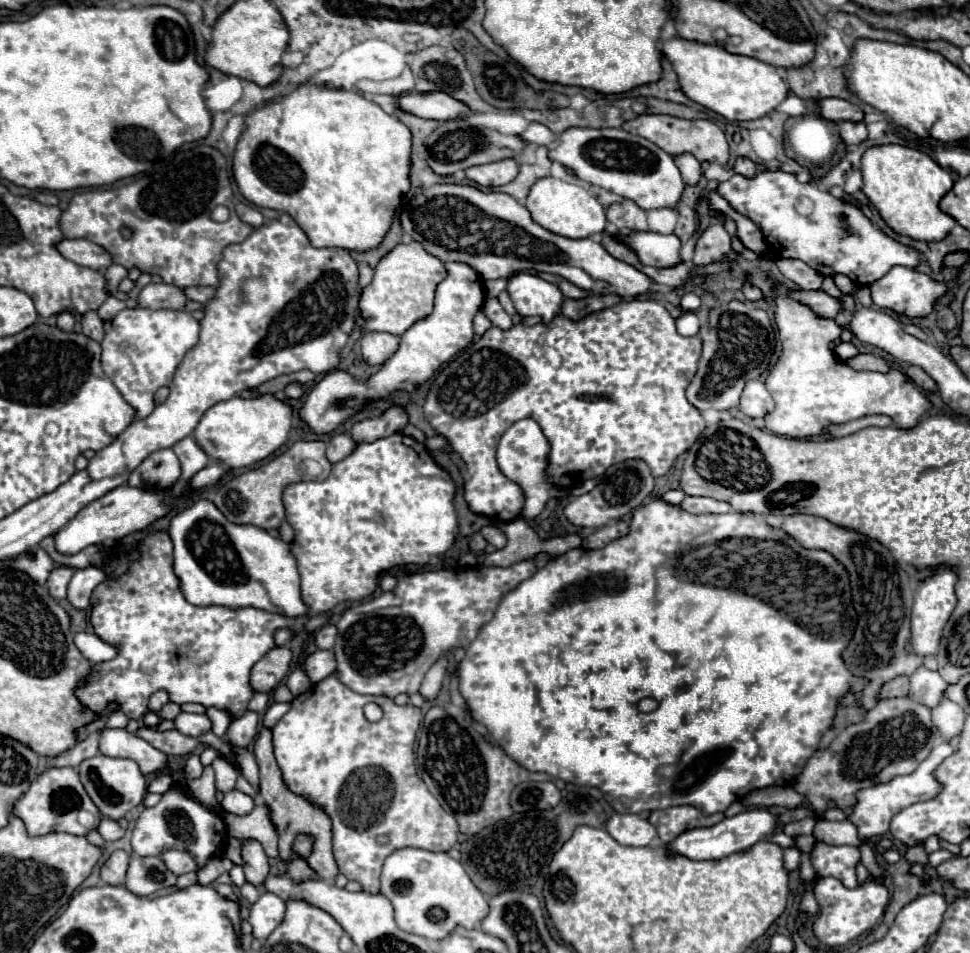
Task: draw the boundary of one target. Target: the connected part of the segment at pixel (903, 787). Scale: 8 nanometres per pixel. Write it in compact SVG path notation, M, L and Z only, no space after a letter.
M941 742L941 744L937 744L937 746L931 750L931 754L919 764L919 768L917 768L913 774L897 776L897 778L893 778L893 780L887 782L887 784L877 784L877 786L873 786L873 788L863 788L861 792L857 792L857 794L855 794L855 800L857 800L857 802L853 804L851 814L847 816L847 820L857 826L859 838L861 838L863 842L867 842L867 840L885 836L885 834L889 832L889 822L891 822L891 818L893 818L899 810L903 810L903 808L907 808L907 806L911 806L911 804L915 804L915 802L923 802L923 800L933 798L933 796L939 792L939 784L937 784L937 780L933 778L933 770L935 770L947 756L951 756L951 754L953 754L953 746L951 746L949 742Z

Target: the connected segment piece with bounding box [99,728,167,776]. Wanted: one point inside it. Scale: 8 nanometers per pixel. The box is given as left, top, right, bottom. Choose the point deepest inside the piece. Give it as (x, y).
(119, 743)

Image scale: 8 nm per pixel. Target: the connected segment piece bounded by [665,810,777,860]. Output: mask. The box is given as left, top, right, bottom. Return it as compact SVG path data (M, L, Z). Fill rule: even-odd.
M745 810L733 818L721 820L715 826L689 828L689 830L681 832L681 836L677 836L673 842L665 844L665 848L667 848L669 856L685 856L689 860L719 860L733 852L753 846L761 838L767 838L769 834L773 834L775 824L777 824L777 818L773 814L769 814L767 810Z

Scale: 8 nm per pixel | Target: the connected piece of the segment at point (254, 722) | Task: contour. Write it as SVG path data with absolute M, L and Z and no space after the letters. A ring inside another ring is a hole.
M245 712L241 718L233 720L229 730L227 730L227 738L237 744L237 746L249 746L255 736L259 732L259 718L255 712Z

